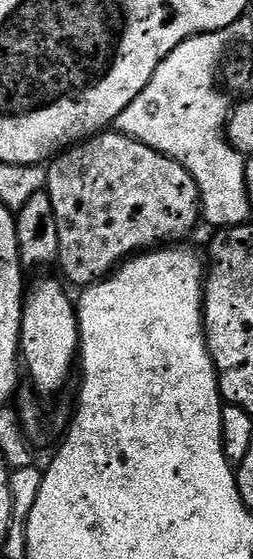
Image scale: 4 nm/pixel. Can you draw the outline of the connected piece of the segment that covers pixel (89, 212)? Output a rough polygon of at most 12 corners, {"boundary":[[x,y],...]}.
{"boundary":[[123,132],[53,157],[81,286],[200,224],[192,174]]}

